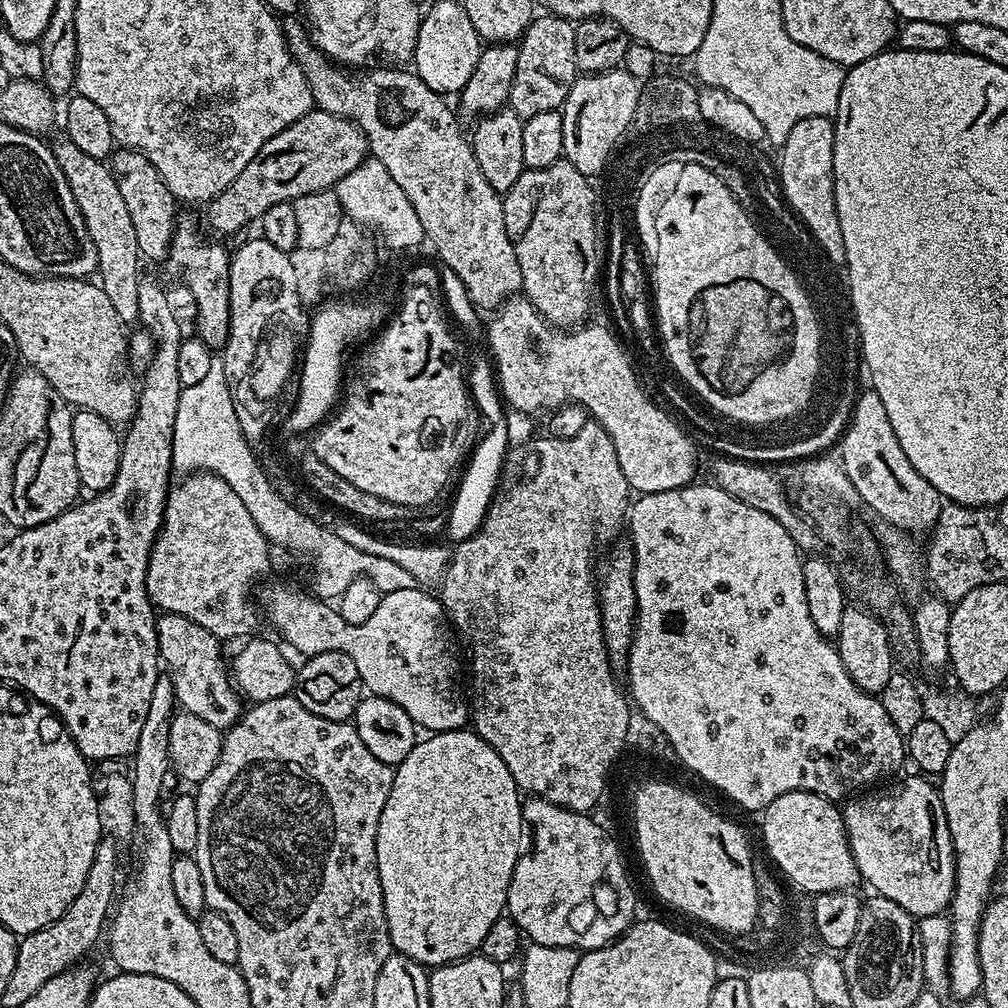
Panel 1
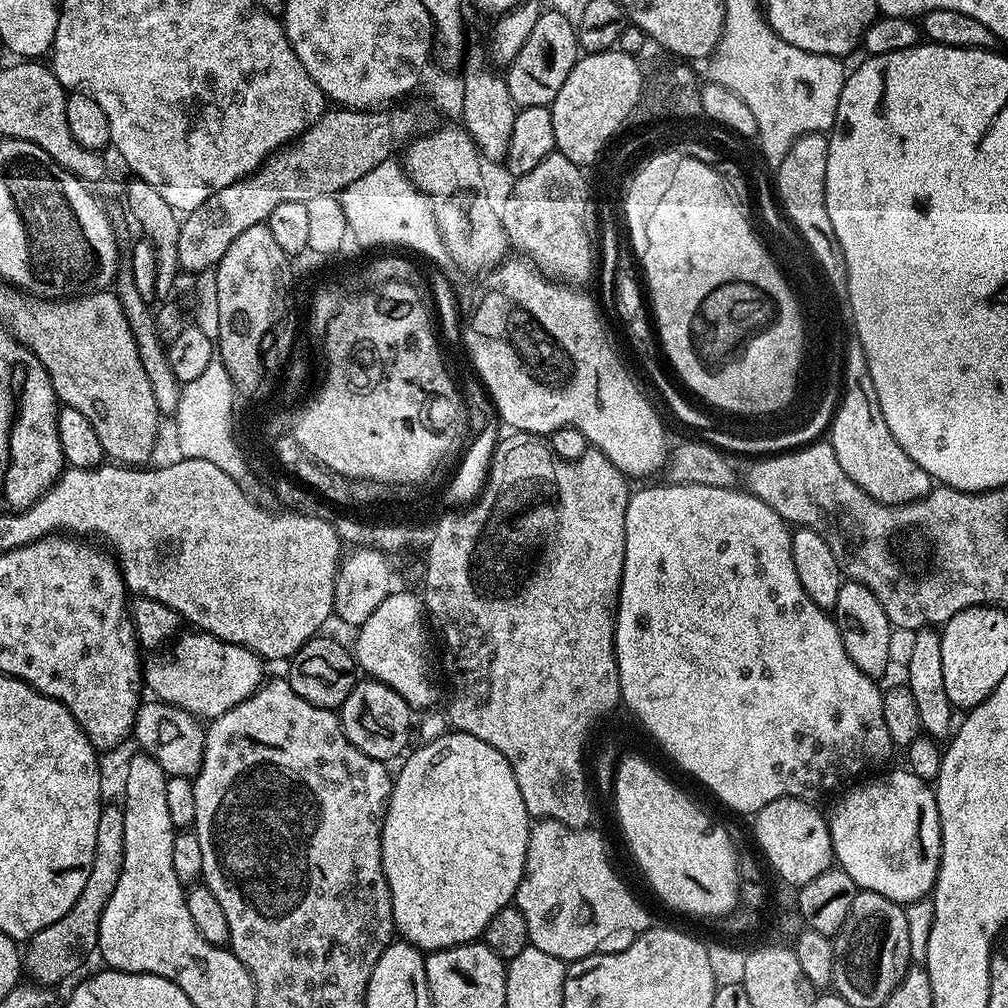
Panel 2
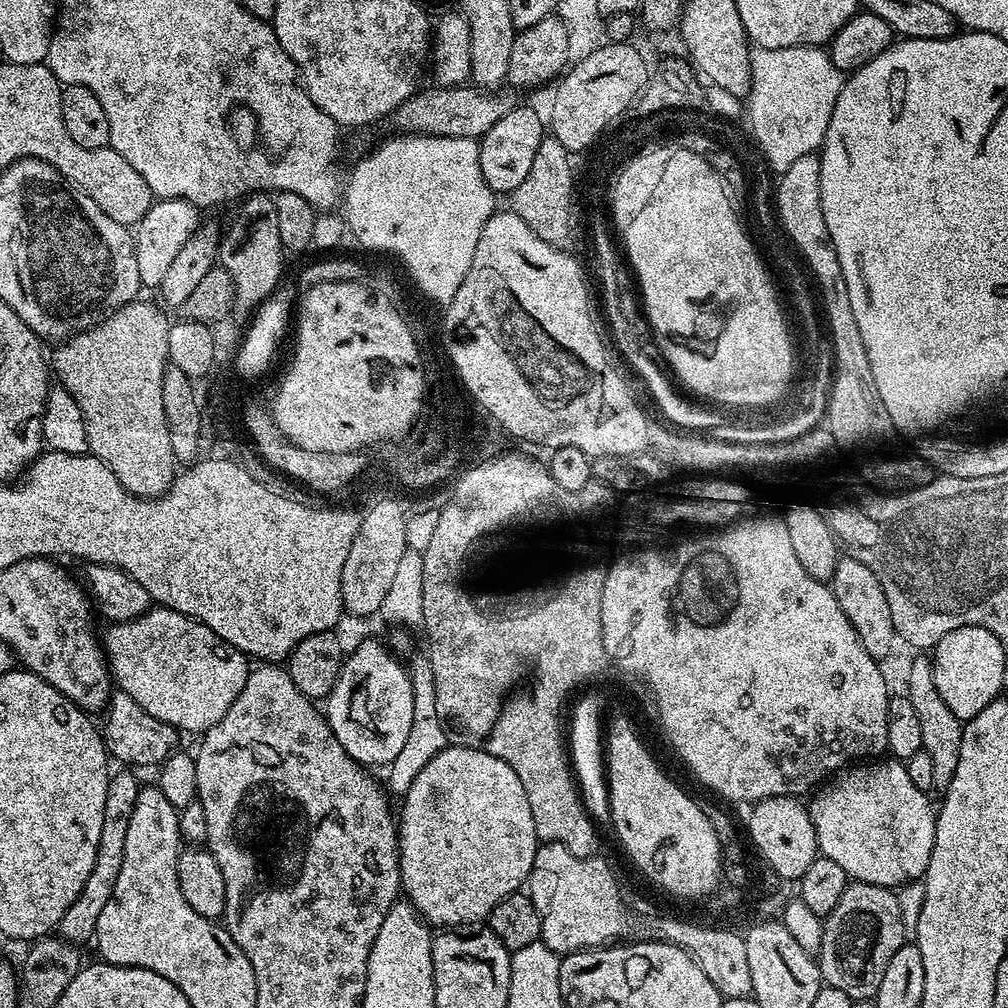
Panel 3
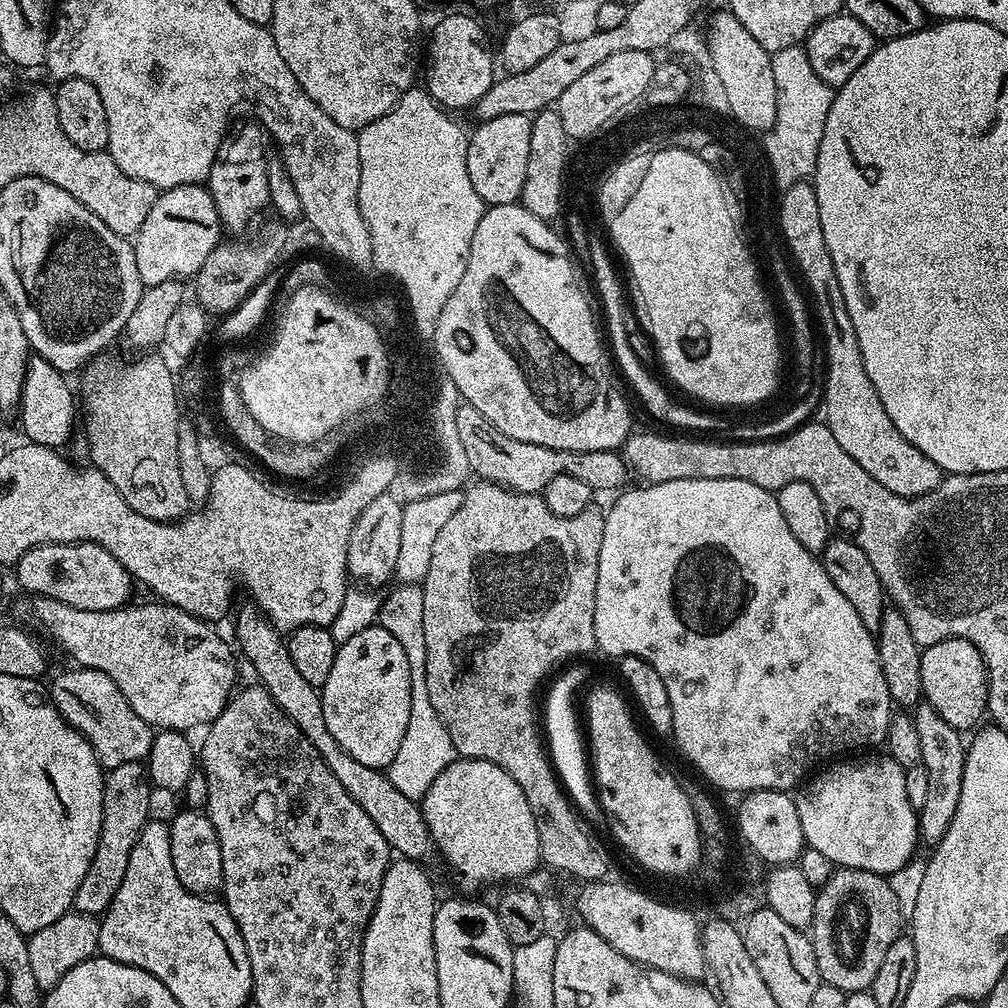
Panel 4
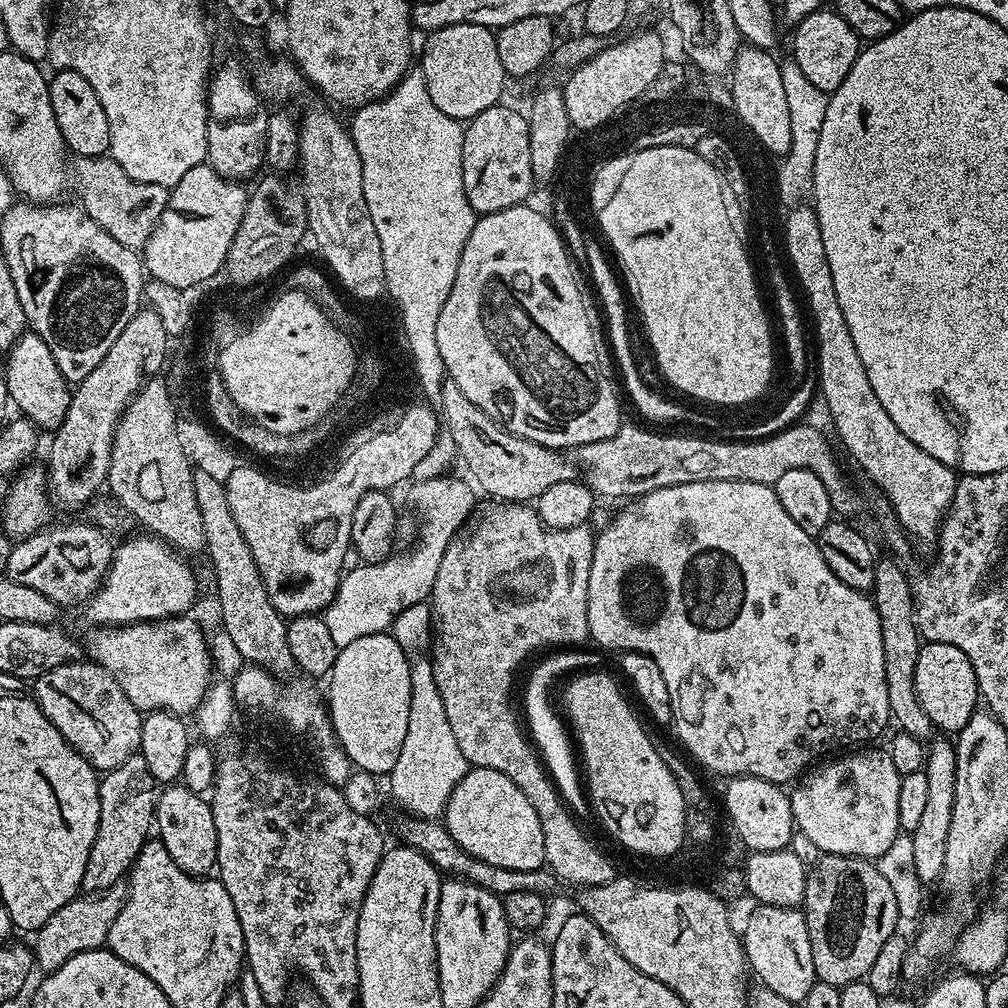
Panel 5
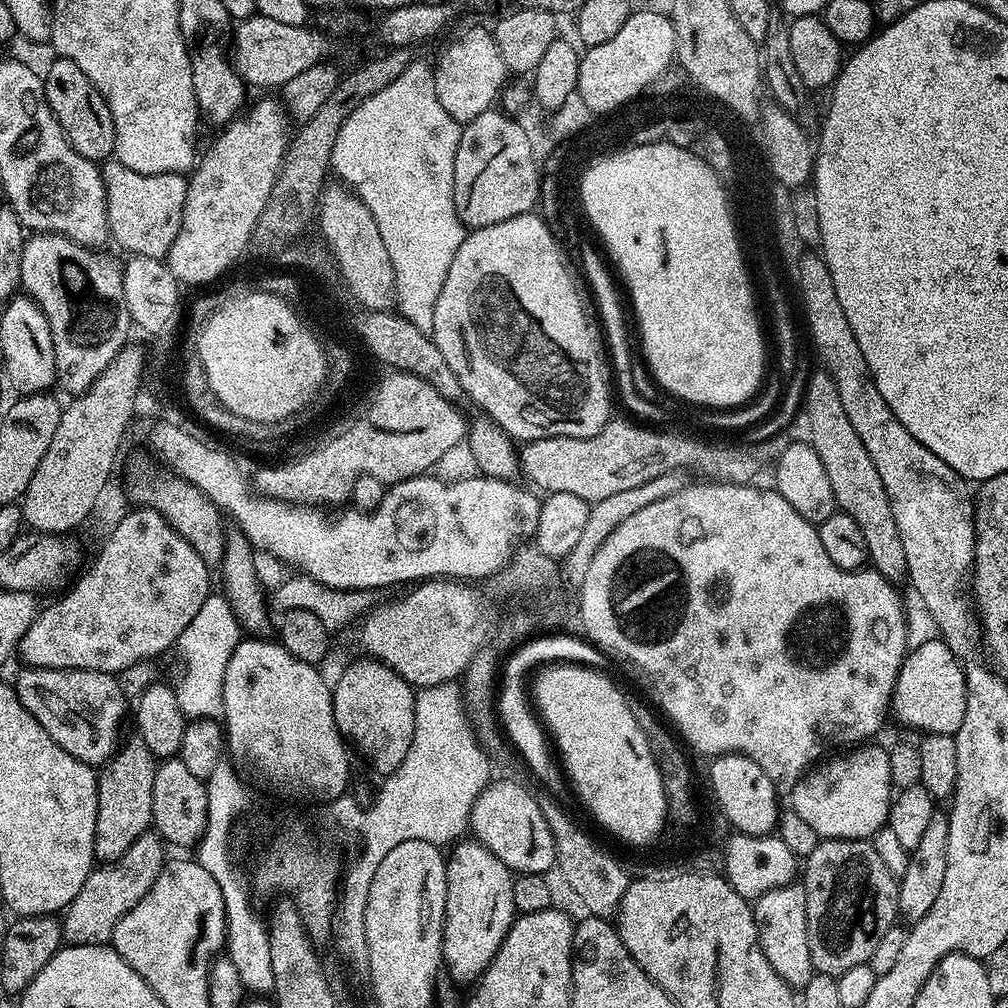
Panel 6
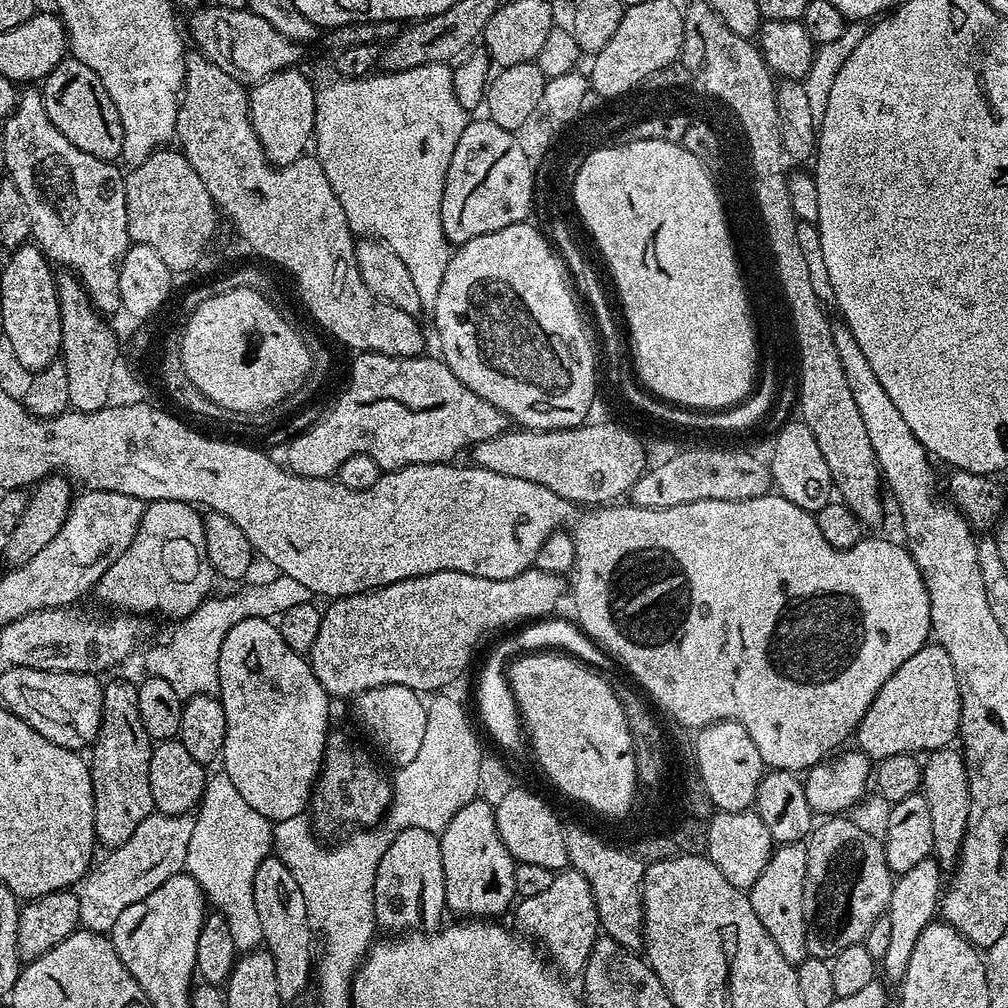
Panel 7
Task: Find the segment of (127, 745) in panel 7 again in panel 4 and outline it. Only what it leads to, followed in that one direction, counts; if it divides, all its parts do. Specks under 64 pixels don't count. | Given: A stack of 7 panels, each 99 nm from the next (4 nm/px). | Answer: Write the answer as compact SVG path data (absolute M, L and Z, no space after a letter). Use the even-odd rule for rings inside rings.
M126 762L105 775L98 846L94 850L90 870L86 870L86 875L82 877L82 886L78 886L78 894L74 894L72 908L75 911L99 917L114 902L114 894L118 894L118 886L122 886L122 878L126 875L130 850L134 850L138 834L142 834L142 830L148 825L152 792L154 793L154 788L149 781L147 767L141 762Z

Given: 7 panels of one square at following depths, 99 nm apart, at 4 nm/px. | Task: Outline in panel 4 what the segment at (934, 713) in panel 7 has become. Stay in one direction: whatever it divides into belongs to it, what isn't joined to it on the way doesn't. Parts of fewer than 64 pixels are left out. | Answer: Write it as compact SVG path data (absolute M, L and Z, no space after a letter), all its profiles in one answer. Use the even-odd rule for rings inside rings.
M946 638L942 642L934 642L934 646L921 651L920 669L922 670L923 699L959 733L967 733L967 728L975 729L983 721L980 719L985 719L988 707L988 672L984 668L984 658L978 646L974 646L974 642L962 638Z

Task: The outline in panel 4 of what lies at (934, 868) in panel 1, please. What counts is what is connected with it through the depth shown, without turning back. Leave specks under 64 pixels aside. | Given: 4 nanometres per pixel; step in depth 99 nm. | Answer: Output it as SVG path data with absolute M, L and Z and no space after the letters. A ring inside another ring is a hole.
M881 754L877 760L860 760L857 764L840 763L844 762L829 763L825 767L829 768L821 776L813 775L799 789L800 796L795 797L804 843L814 850L822 850L833 865L877 872L879 876L887 878L891 872L906 866L906 862L913 859L915 852L912 851L918 843L918 812L910 806L910 798L906 798L905 768L887 754Z

